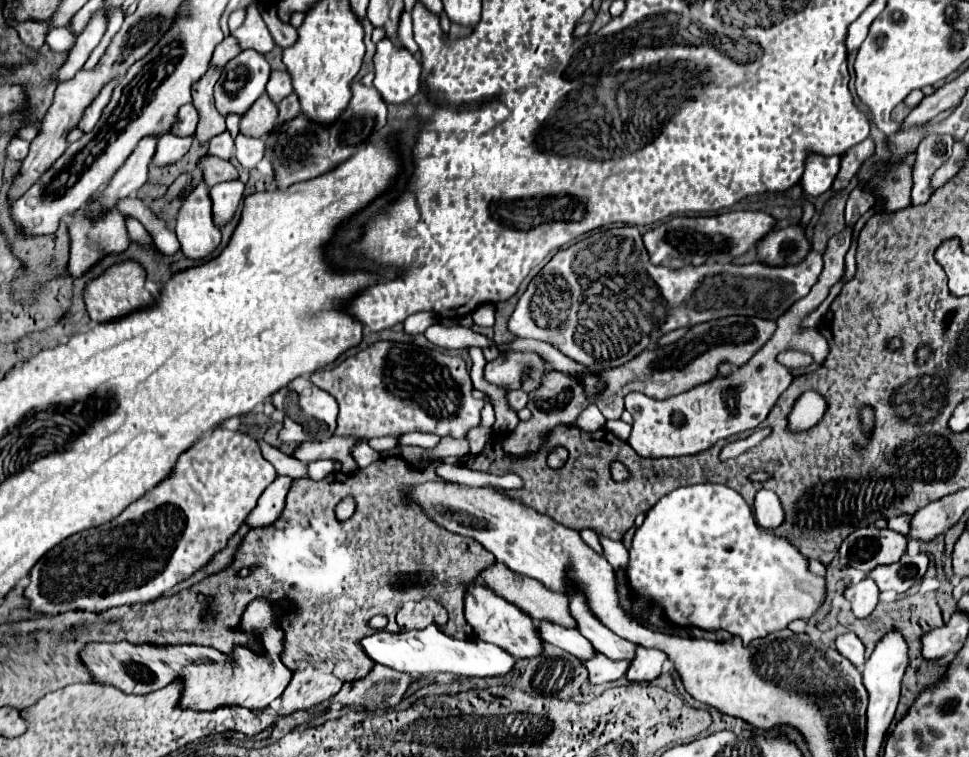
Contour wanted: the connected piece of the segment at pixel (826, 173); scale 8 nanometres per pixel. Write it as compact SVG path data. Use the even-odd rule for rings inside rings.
M808 154L804 176L800 180L802 190L808 196L820 196L830 190L836 174L840 168L838 156L820 156L820 154Z

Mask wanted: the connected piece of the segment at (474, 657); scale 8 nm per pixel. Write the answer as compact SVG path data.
M434 624L424 630L406 630L398 634L390 634L386 630L374 632L372 636L362 640L364 652L378 664L384 664L388 668L394 668L398 672L422 676L428 672L454 672L464 674L468 678L472 676L504 676L508 672L516 670L518 658L512 654L506 654L502 648L486 642L472 642L472 640L456 640L440 632Z

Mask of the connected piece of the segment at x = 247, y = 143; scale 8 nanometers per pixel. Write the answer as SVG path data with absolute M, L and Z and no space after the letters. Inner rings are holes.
M238 134L236 136L236 150L234 158L242 168L254 168L264 158L264 142L262 138L248 138Z

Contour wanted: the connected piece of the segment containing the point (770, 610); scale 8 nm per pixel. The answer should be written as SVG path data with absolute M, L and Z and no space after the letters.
M696 484L696 486L684 486L684 488L678 488L678 490L672 490L670 494L666 494L648 514L646 514L646 520L644 524L636 530L634 538L632 538L632 548L630 548L630 566L626 570L628 574L628 586L630 590L638 592L638 594L644 594L646 598L650 598L654 604L662 606L664 610L664 616L676 624L676 626L698 626L698 628L704 628L704 630L726 630L734 636L740 636L744 640L744 644L748 644L750 640L754 638L762 638L770 632L776 632L776 630L782 630L786 628L792 620L796 618L804 618L808 620L824 602L824 596L826 596L826 586L824 586L824 578L818 578L818 576L812 576L808 572L808 560L794 548L790 546L784 538L774 538L774 534L768 534L764 532L756 520L754 520L754 514L750 510L750 506L744 502L744 498L734 492L732 488L724 486L724 484Z

